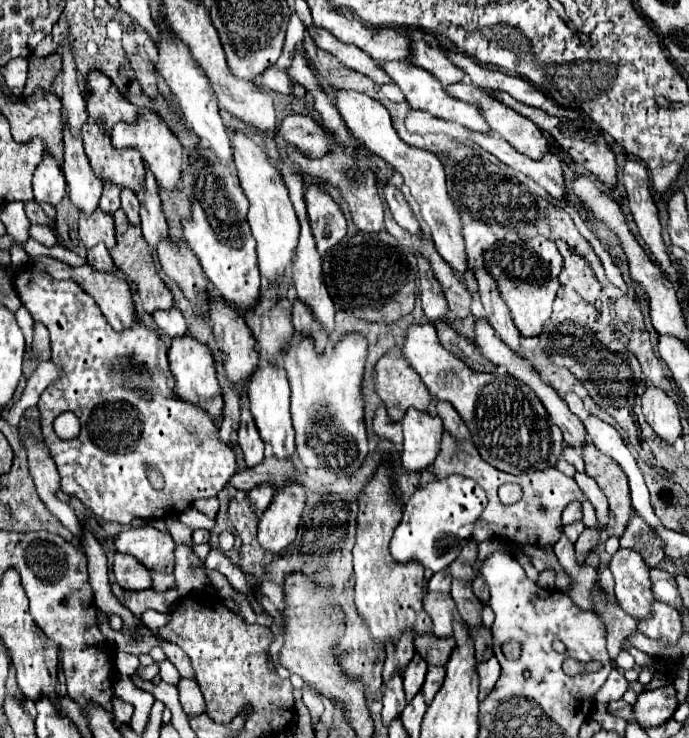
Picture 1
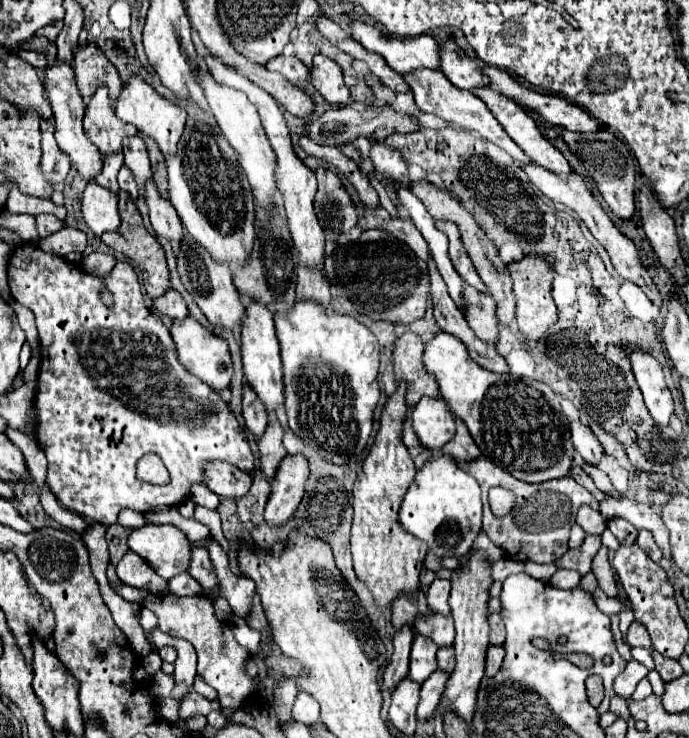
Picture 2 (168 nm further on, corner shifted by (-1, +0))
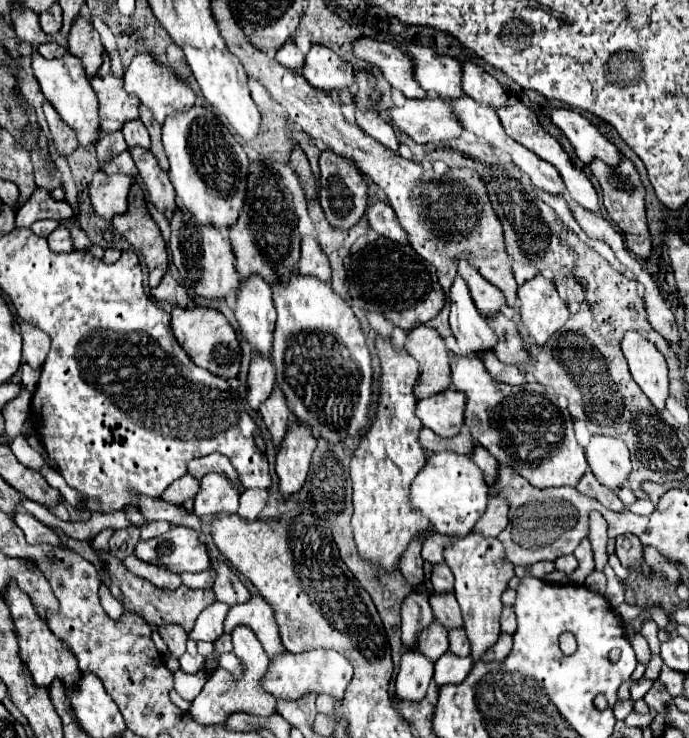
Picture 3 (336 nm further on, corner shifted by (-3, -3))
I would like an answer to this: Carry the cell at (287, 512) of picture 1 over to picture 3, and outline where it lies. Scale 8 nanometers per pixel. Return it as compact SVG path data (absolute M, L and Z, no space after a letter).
M295 423L287 429L287 439L283 439L283 443L277 449L275 465L279 477L279 493L283 499L289 499L303 487L315 445L317 441L311 433L305 431L303 425Z

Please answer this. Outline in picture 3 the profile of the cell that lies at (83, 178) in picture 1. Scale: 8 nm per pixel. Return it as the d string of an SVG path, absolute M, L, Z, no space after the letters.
M33 53L33 73L41 85L41 91L45 99L55 107L59 117L65 125L69 125L75 135L79 147L87 149L99 141L99 119L97 119L97 95L91 89L91 83L85 75L81 59L77 59L71 53L65 53L63 57L57 57L53 61L43 59L41 55Z

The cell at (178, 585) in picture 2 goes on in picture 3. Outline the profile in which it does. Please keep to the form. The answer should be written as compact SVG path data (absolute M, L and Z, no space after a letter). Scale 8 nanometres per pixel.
M207 569L201 573L181 573L183 585L191 587L191 589L211 589L213 579L215 579L213 569Z

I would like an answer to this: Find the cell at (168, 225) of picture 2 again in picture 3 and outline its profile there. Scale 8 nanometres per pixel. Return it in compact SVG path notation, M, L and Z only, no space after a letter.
M135 149L135 151L131 151L131 157L139 169L139 175L141 175L145 187L147 187L151 205L155 205L155 209L163 211L167 215L167 219L171 219L179 207L175 203L175 189L171 187L167 173L159 169L151 151Z

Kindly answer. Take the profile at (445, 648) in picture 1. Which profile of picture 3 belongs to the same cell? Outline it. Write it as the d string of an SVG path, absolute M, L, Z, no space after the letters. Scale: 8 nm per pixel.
M451 593L451 595L431 595L429 605L431 605L431 609L433 609L435 621L441 623L447 631L463 627L461 611L459 611L459 605L457 605L453 593Z

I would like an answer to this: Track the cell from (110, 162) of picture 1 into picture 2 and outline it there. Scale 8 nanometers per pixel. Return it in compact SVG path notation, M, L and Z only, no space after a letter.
M101 84L93 98L89 100L85 120L83 120L87 136L101 150L101 154L111 154L121 150L121 140L125 136L137 134L133 124L121 124L113 112L113 102L109 100L109 90Z

